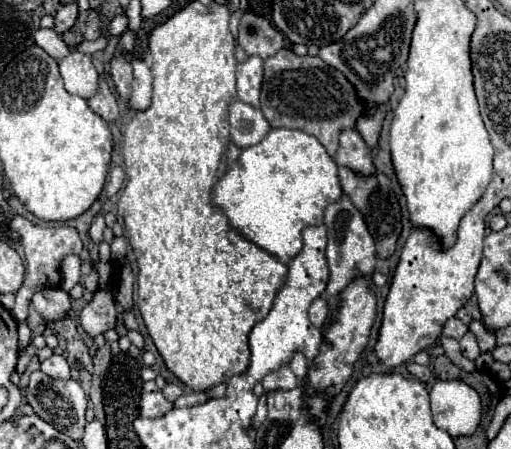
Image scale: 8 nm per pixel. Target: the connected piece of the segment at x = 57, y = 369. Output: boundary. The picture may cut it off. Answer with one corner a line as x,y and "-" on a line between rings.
51,355
41,363
41,371
51,379
69,379
69,363
63,355

